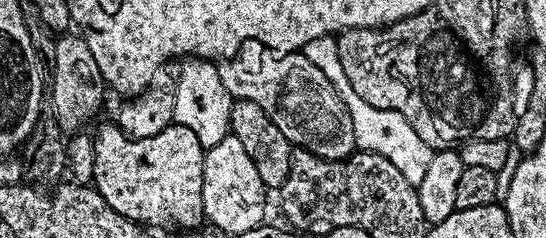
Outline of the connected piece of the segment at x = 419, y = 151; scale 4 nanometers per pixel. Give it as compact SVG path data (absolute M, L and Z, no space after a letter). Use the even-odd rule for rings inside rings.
M334 35L313 38L313 42L305 45L301 51L305 58L309 58L309 62L313 62L313 66L317 66L321 70L321 74L325 74L325 78L329 78L329 82L345 102L353 122L356 149L381 154L381 158L389 158L389 162L393 162L393 166L397 166L397 170L401 170L401 174L405 174L409 183L419 185L421 178L425 178L433 149L425 142L421 142L417 130L413 130L413 126L409 126L409 122L405 122L405 118L401 118L399 112L390 112L369 106L369 102L360 100L352 92L349 78L345 78L345 70L341 70L338 39Z

